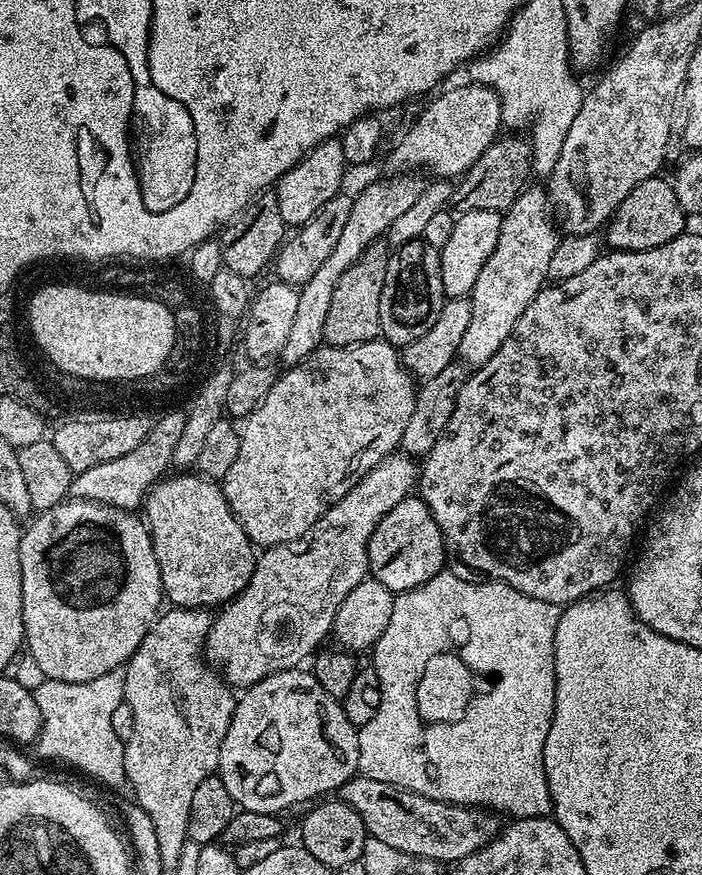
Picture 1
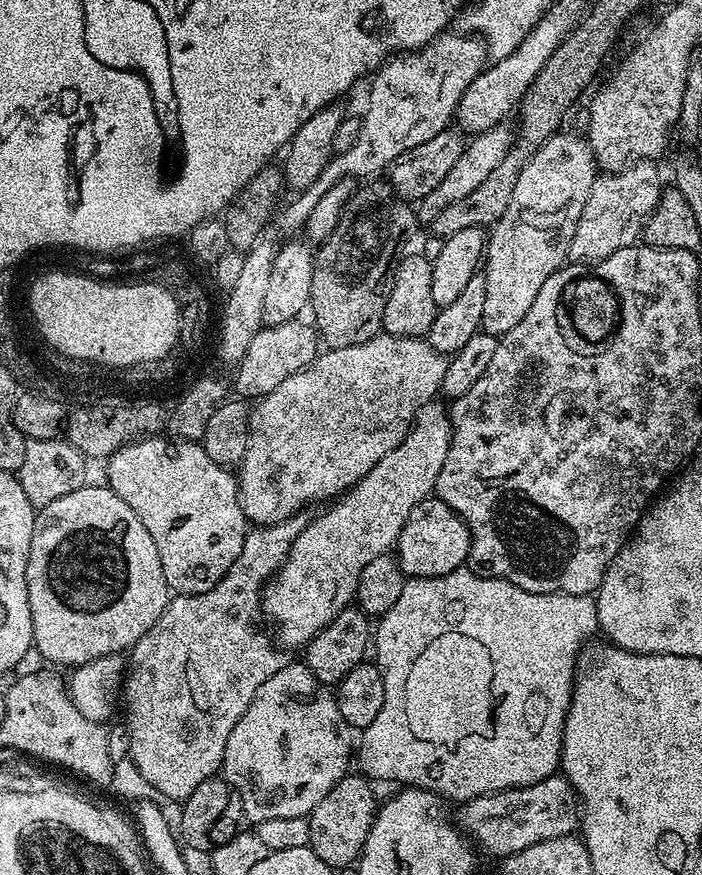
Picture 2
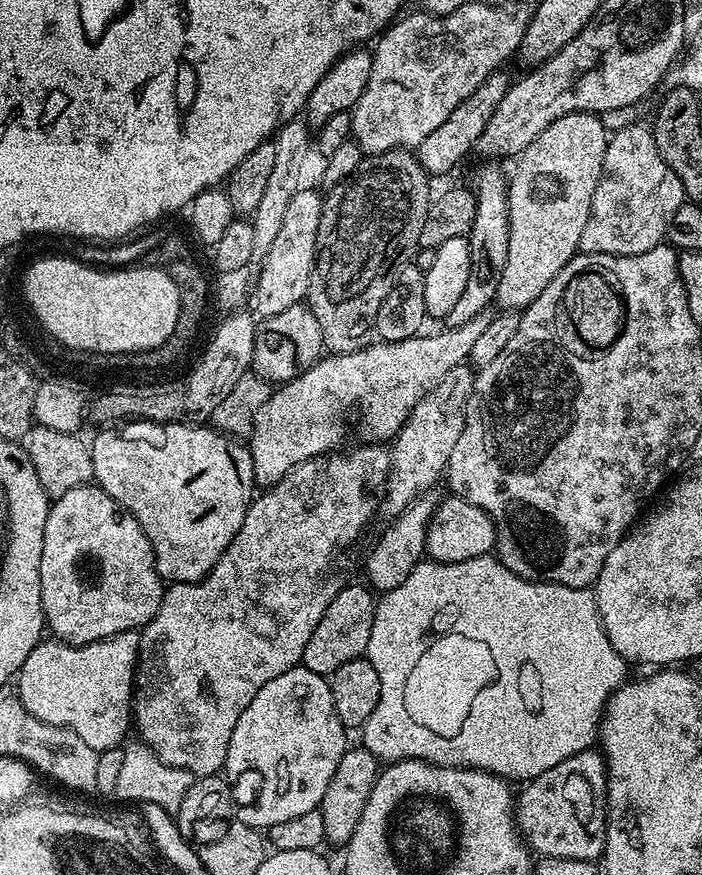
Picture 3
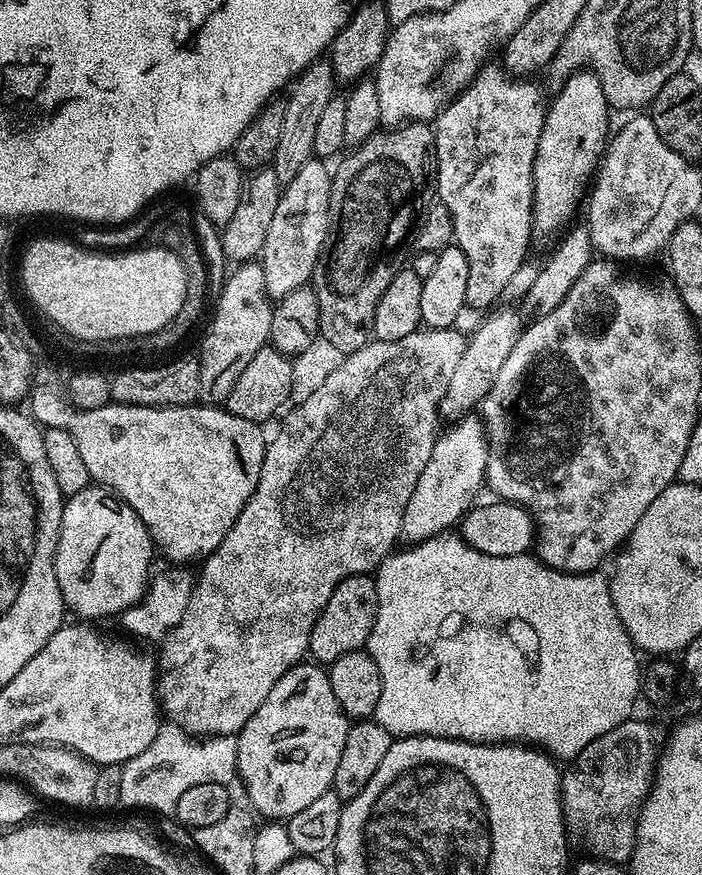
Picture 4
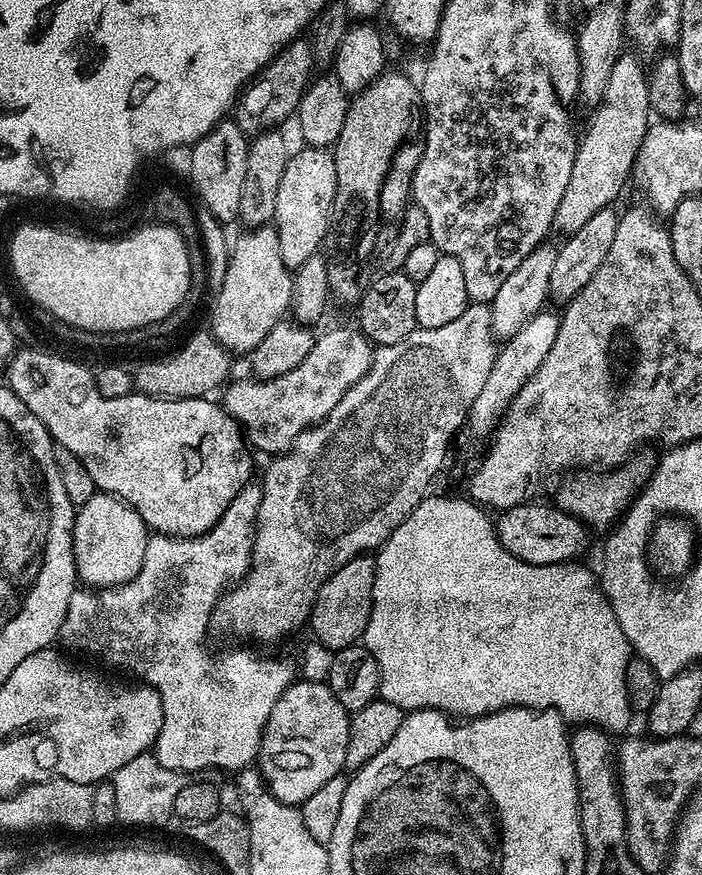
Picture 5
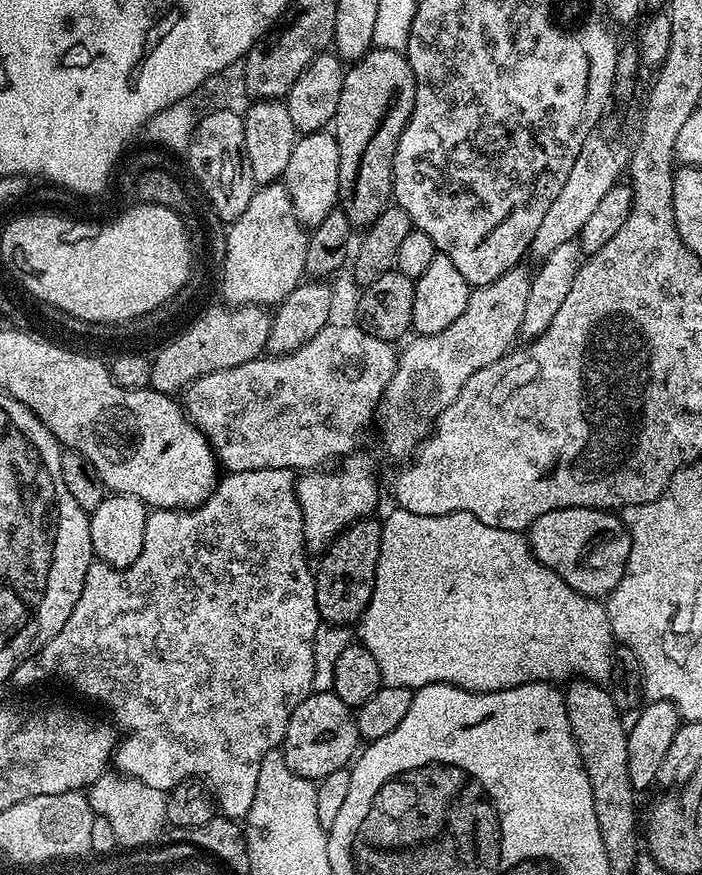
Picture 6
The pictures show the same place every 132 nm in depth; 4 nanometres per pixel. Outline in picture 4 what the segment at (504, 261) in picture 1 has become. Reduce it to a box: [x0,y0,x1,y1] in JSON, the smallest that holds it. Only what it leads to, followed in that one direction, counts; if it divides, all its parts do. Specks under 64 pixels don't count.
[532,72,610,237]

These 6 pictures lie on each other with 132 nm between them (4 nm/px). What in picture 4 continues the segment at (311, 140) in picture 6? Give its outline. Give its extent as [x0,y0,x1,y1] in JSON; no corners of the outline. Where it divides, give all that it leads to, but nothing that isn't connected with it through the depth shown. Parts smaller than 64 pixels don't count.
[258,158,332,302]

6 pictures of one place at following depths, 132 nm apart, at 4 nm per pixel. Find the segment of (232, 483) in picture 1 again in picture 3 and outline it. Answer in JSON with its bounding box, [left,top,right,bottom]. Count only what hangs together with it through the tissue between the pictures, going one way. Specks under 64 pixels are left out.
[250,311,492,485]

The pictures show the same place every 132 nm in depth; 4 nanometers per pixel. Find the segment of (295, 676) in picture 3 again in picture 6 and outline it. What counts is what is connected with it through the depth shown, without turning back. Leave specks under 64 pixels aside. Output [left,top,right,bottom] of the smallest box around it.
[282,691,361,782]

